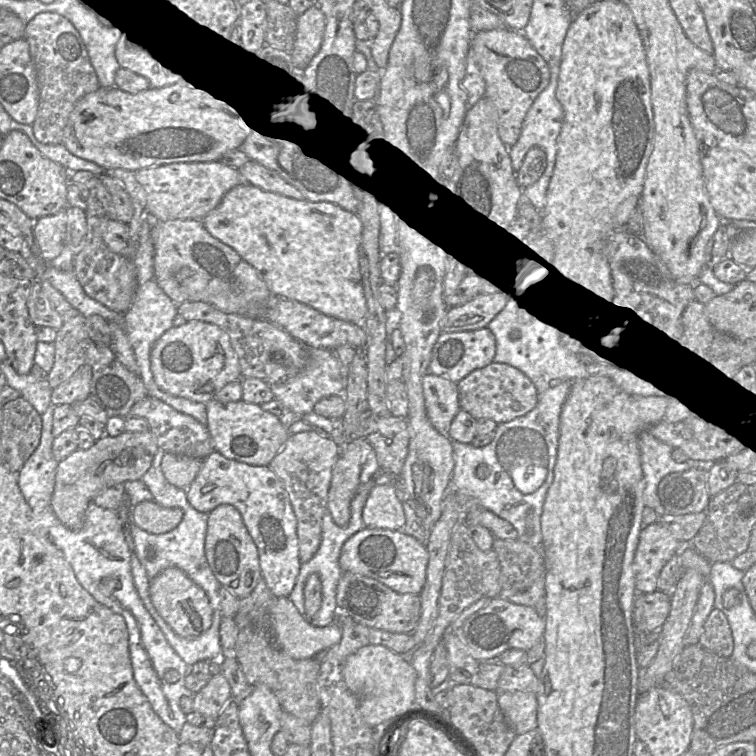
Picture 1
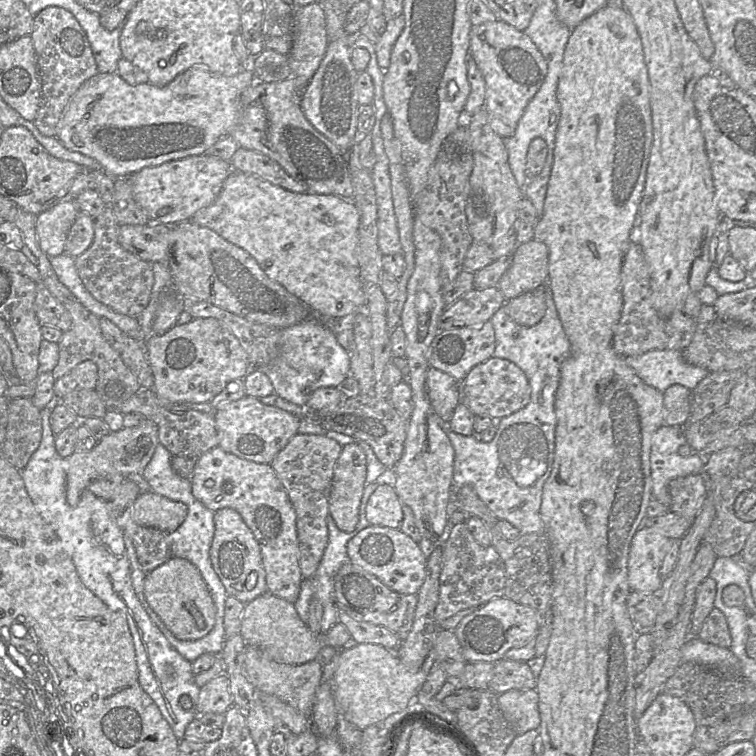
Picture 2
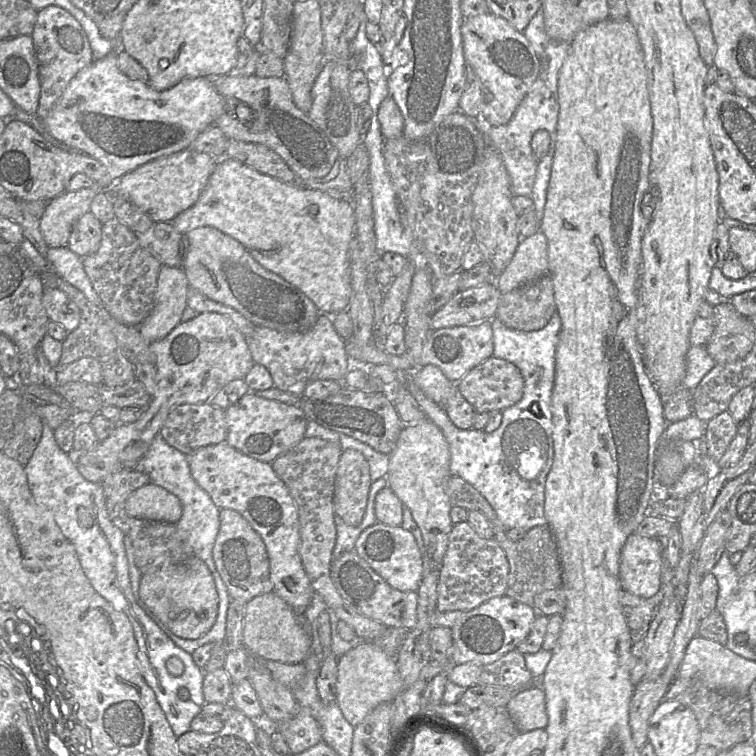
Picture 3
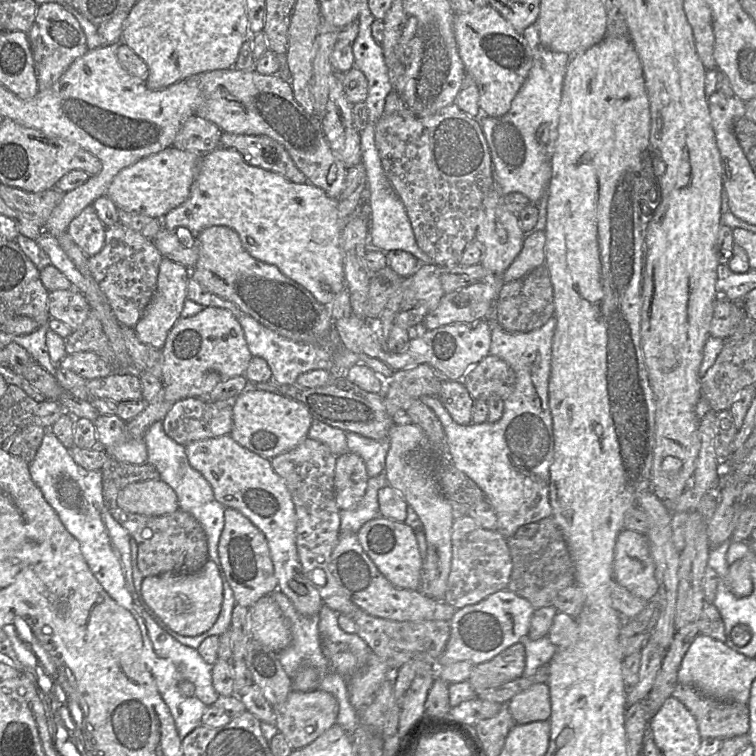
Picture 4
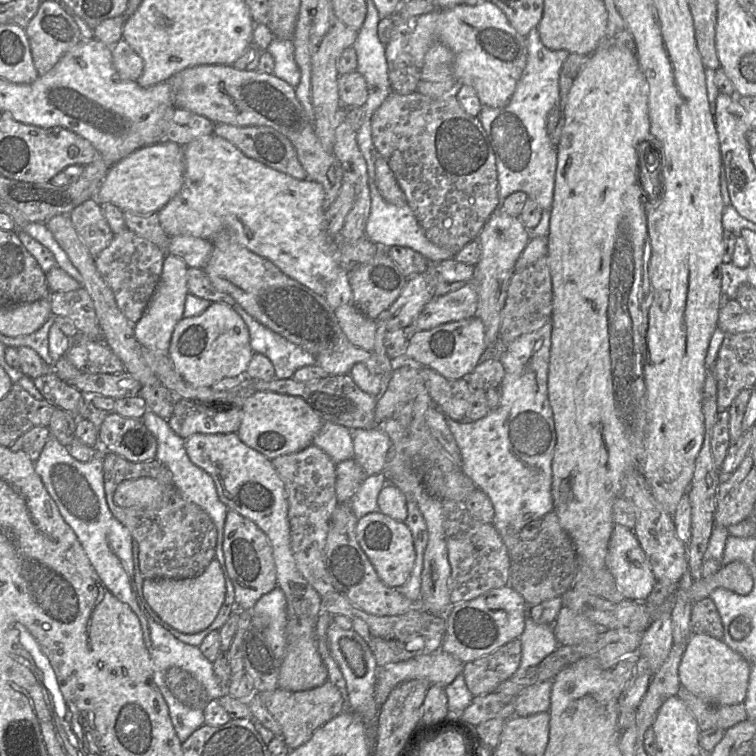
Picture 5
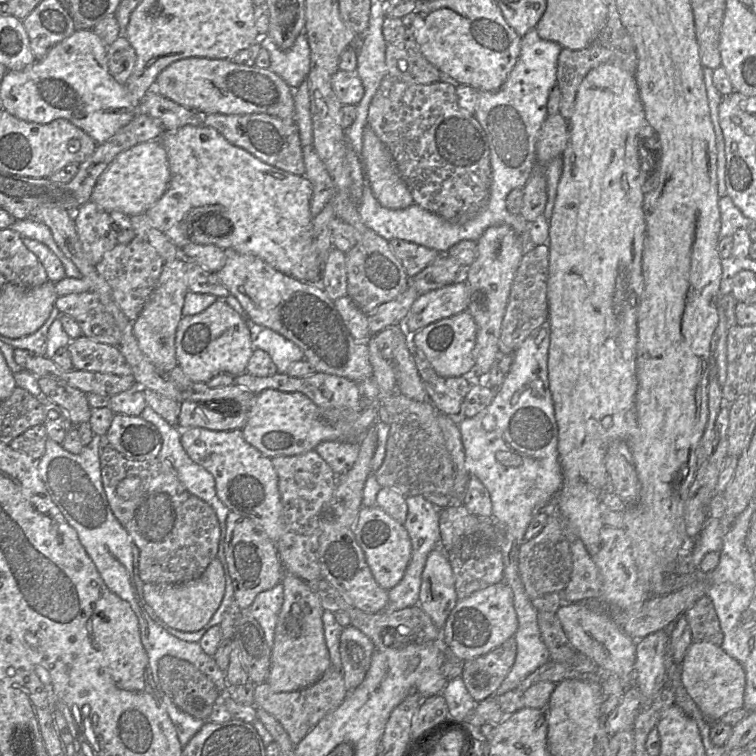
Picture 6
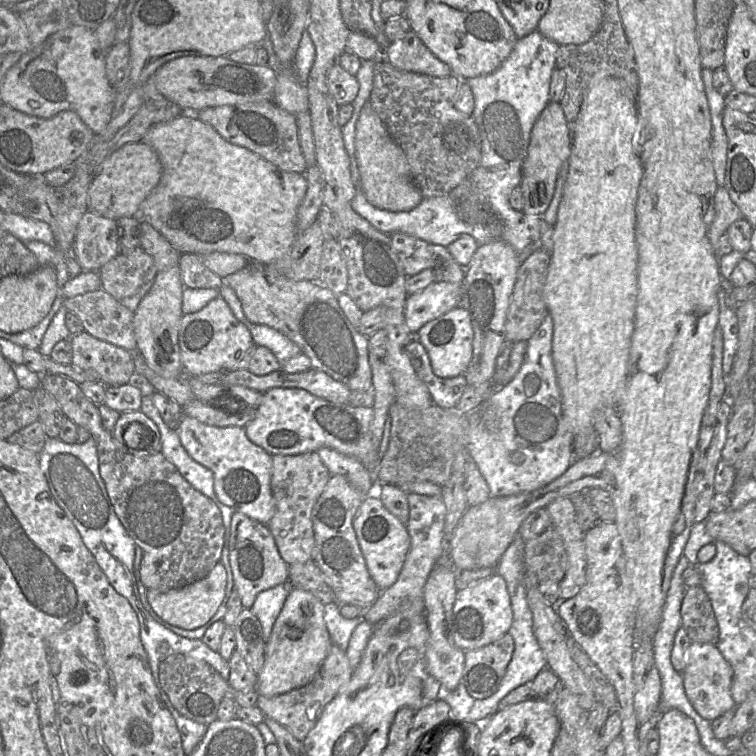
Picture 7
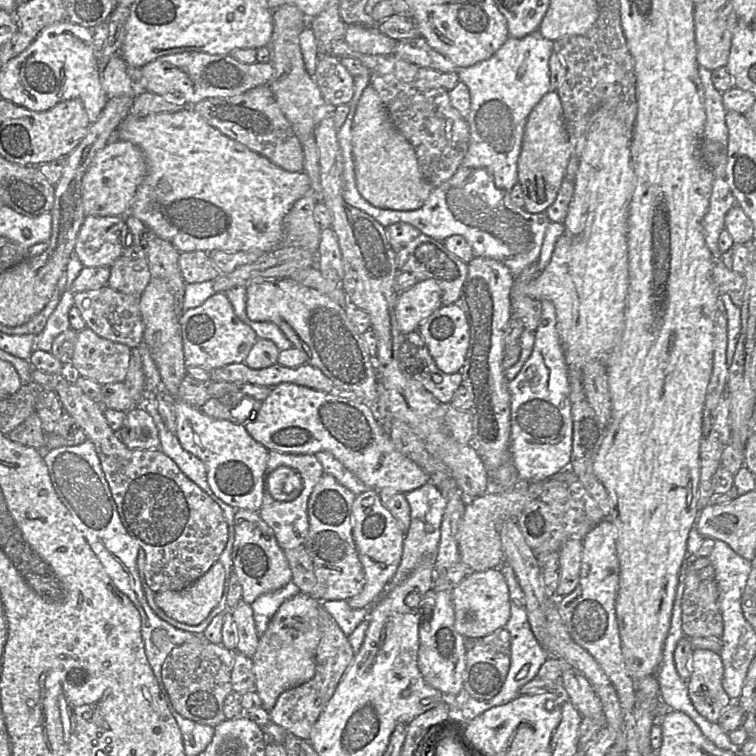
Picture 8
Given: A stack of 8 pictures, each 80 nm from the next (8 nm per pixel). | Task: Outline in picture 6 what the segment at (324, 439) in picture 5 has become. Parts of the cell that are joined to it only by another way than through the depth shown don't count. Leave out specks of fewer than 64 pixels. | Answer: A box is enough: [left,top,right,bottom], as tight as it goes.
[315,441,359,475]

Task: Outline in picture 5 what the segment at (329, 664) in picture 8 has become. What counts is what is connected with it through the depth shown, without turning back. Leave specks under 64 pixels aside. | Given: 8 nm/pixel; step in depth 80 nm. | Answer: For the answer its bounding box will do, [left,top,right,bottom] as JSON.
[258,680,349,749]

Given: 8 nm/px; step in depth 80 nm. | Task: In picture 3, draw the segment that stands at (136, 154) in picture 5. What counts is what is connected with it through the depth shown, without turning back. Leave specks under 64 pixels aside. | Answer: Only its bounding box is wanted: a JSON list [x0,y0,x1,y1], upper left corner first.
[111,149,218,222]

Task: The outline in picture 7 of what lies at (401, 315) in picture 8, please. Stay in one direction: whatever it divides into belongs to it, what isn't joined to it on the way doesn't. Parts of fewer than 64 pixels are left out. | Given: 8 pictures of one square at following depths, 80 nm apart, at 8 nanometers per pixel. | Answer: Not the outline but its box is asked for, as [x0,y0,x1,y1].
[404,281,461,335]

